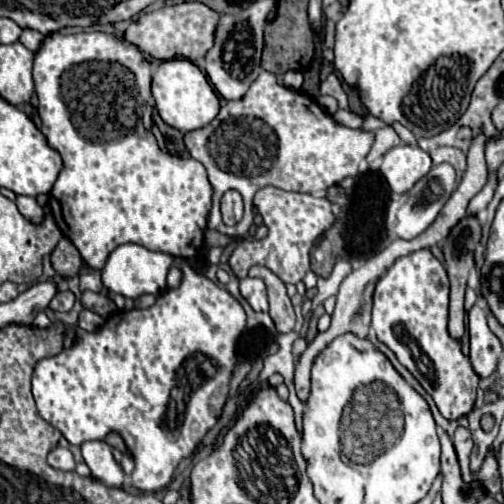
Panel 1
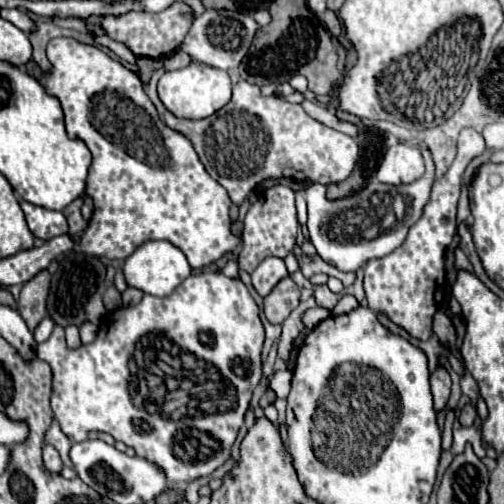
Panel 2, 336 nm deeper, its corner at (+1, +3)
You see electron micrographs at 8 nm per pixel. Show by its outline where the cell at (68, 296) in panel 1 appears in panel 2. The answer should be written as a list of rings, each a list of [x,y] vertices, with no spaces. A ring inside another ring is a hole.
[[[47,316],[47,318],[45,318],[45,320],[43,320],[39,326],[37,326],[37,330],[33,332],[33,334],[35,334],[35,340],[37,340],[39,344],[41,344],[41,342],[45,342],[45,340],[51,336],[53,326],[55,326],[55,324],[53,324],[53,320]]]

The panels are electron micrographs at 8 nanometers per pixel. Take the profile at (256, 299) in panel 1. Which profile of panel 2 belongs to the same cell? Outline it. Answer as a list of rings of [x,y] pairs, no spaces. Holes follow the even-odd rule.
[[[269,256],[269,258],[265,258],[265,260],[255,268],[255,272],[253,272],[251,276],[253,276],[253,286],[255,286],[255,290],[257,290],[261,296],[267,296],[267,294],[273,290],[273,286],[275,286],[279,280],[283,280],[287,274],[289,274],[289,272],[287,272],[287,268],[285,268],[285,262],[283,262],[281,258],[277,258],[277,256]]]

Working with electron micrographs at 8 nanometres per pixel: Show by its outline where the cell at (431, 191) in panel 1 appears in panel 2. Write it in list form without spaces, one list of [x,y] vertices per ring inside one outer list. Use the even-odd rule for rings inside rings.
[[[425,156],[427,172],[413,184],[389,186],[371,178],[369,184],[345,198],[329,200],[323,184],[309,184],[305,188],[307,200],[307,230],[317,256],[341,272],[355,272],[373,258],[387,256],[405,240],[409,226],[421,218],[425,202],[429,202],[429,186],[435,180],[433,160]]]

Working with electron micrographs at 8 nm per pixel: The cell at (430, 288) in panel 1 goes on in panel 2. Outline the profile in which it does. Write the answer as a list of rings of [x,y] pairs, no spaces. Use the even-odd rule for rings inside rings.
[[[467,128],[459,134],[457,156],[443,178],[437,178],[431,186],[431,198],[423,206],[421,218],[409,228],[405,242],[383,258],[369,260],[365,266],[365,294],[367,306],[391,318],[397,326],[403,326],[411,336],[427,340],[433,334],[431,320],[445,298],[445,252],[453,240],[457,222],[457,200],[461,188],[461,174],[467,164],[485,150],[485,140],[479,132]]]

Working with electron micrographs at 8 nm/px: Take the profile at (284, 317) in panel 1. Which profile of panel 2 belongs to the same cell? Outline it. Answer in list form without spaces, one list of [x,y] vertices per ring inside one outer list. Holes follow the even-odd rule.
[[[287,276],[283,278],[269,296],[265,296],[265,316],[271,324],[281,324],[293,308],[299,304],[299,288],[297,284]]]

